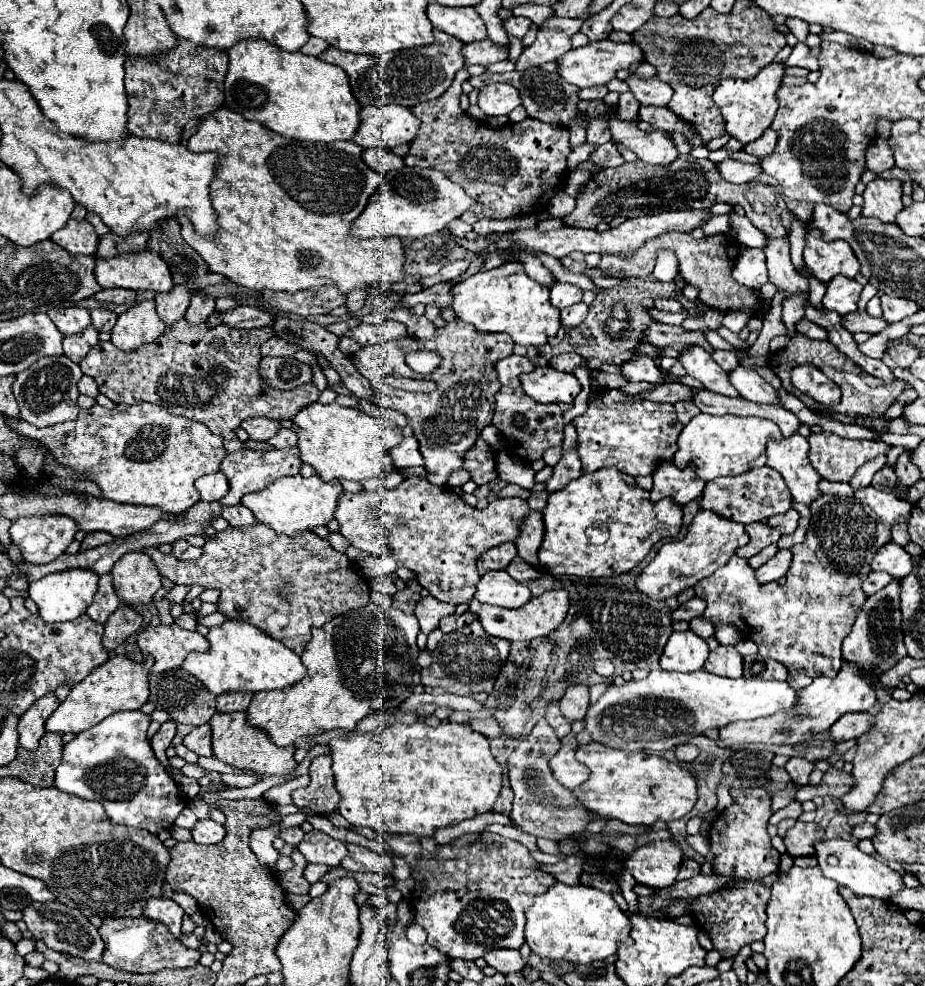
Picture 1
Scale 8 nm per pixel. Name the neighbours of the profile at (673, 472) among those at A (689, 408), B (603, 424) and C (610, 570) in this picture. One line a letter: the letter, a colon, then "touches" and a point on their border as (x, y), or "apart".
A: apart
B: touches (659, 461)
C: touches (663, 498)

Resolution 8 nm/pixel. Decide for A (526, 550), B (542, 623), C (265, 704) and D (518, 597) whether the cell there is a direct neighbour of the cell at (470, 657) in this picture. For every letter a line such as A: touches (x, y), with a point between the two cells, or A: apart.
A: apart
B: touches (491, 634)
C: touches (419, 675)
D: apart

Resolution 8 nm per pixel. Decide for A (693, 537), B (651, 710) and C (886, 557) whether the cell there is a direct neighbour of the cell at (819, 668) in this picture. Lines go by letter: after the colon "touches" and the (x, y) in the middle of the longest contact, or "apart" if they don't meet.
A: touches (715, 570)
B: touches (790, 685)
C: touches (876, 553)

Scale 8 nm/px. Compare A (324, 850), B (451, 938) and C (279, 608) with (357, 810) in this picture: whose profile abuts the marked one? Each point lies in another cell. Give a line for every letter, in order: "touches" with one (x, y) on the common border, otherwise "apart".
A: apart
B: touches (399, 833)
C: apart

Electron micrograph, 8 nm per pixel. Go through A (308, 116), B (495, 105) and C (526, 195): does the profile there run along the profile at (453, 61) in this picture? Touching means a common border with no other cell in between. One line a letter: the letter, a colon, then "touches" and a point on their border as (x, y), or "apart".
A: touches (347, 78)
B: apart
C: touches (441, 94)

